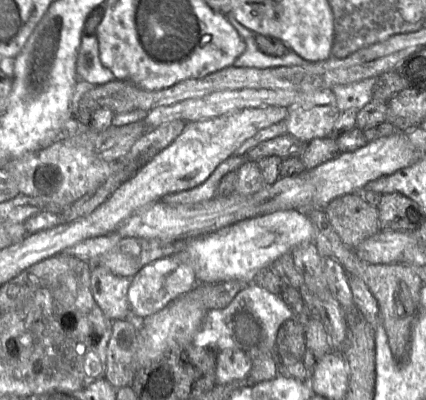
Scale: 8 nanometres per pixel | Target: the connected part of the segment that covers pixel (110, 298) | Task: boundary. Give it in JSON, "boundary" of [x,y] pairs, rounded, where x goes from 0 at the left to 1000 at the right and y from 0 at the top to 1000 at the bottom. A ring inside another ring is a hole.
{"boundary":[[[214,665],[211,725],[249,795],[268,803],[308,790],[298,740],[305,705],[305,695],[270,688],[244,668]]]}

